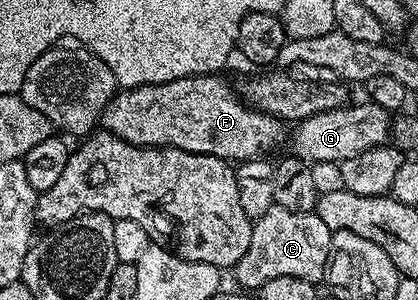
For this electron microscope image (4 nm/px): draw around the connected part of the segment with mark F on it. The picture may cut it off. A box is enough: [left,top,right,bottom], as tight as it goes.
[99,74,285,161]

